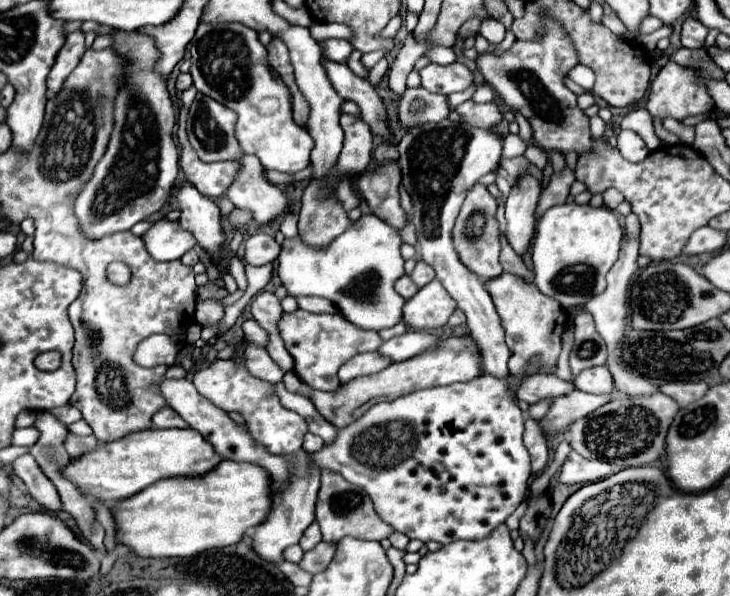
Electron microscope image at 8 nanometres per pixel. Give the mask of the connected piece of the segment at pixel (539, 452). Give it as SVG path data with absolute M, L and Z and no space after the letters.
M534 418L526 420L524 444L532 456L532 472L542 472L544 466L548 464L548 446L546 446L546 438L542 436L542 428L538 420Z

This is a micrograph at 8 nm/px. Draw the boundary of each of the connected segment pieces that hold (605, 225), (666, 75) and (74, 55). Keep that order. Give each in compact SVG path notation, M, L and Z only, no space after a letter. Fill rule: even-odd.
M580 204L552 206L536 226L532 244L534 284L546 296L552 296L562 308L584 306L586 300L604 292L606 274L618 260L622 244L622 226L616 212Z
M666 62L658 76L652 80L650 84L650 96L646 102L646 108L652 116L656 118L674 118L674 120L684 120L688 116L696 116L696 114L704 114L710 112L714 108L714 100L708 94L706 86L700 84L694 76L694 72L690 68L678 66L676 62ZM658 112L668 112L668 114L658 114Z
M76 30L76 32L72 32L72 34L68 34L66 44L64 44L64 48L60 50L60 54L58 54L58 58L56 58L50 74L48 74L48 82L46 82L46 86L48 86L46 96L48 96L48 98L54 98L54 96L62 90L64 80L66 80L68 74L76 68L76 64L80 62L80 58L82 58L84 52L86 52L84 32Z

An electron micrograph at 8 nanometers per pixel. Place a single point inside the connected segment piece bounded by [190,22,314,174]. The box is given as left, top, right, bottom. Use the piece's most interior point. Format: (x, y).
(229, 64)

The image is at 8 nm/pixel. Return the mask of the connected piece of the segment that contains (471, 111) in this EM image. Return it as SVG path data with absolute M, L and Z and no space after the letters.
M468 100L468 102L458 104L456 112L464 118L466 124L478 126L478 128L494 128L502 120L502 114L494 102L478 104L478 102Z

